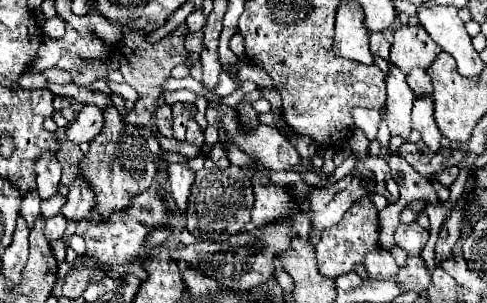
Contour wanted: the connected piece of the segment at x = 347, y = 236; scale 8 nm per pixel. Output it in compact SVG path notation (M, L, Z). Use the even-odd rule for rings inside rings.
M362 197L356 205L352 205L342 221L322 233L320 243L316 245L318 269L328 277L338 277L348 271L354 271L354 265L364 261L364 253L378 247L378 211L368 197Z

